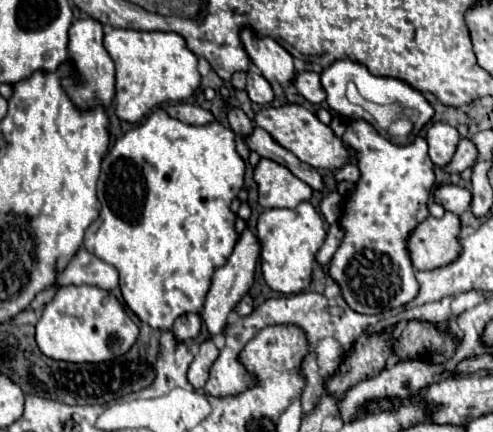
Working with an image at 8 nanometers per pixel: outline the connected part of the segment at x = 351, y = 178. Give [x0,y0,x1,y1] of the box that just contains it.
[334,162,360,182]

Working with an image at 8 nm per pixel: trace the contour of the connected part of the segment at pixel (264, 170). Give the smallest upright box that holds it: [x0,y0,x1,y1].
[254,158,312,208]

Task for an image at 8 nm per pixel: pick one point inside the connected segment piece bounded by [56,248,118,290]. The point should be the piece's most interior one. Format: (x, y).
(84, 269)

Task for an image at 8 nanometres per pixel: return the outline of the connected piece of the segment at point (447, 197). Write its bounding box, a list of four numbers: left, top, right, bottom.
[434,184,472,214]

